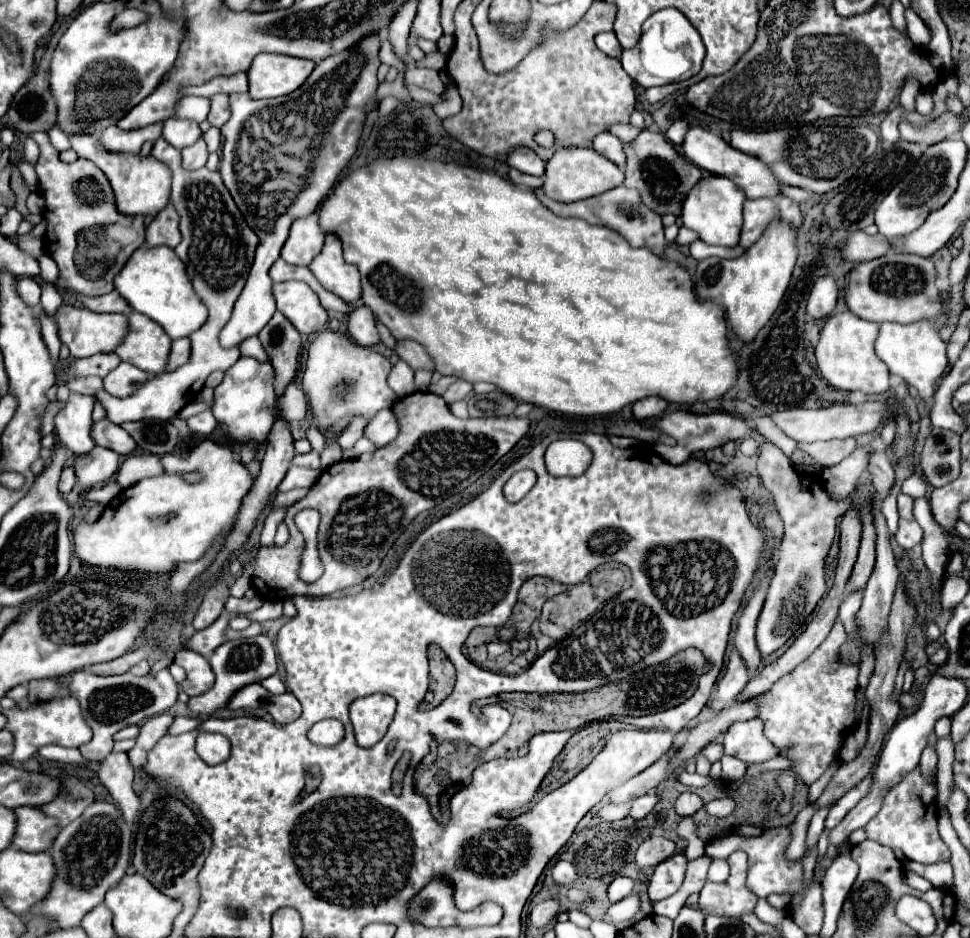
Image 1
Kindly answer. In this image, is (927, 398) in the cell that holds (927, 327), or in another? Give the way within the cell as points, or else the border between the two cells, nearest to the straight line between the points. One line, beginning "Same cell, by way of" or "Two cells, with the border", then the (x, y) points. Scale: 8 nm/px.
Same cell, by way of (923, 363)

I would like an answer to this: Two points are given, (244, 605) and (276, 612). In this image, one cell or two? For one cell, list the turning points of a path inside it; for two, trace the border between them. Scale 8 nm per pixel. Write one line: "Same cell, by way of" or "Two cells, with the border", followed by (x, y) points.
Two cells, with the border (246, 615), (258, 610), (258, 608), (261, 608), (264, 600)

